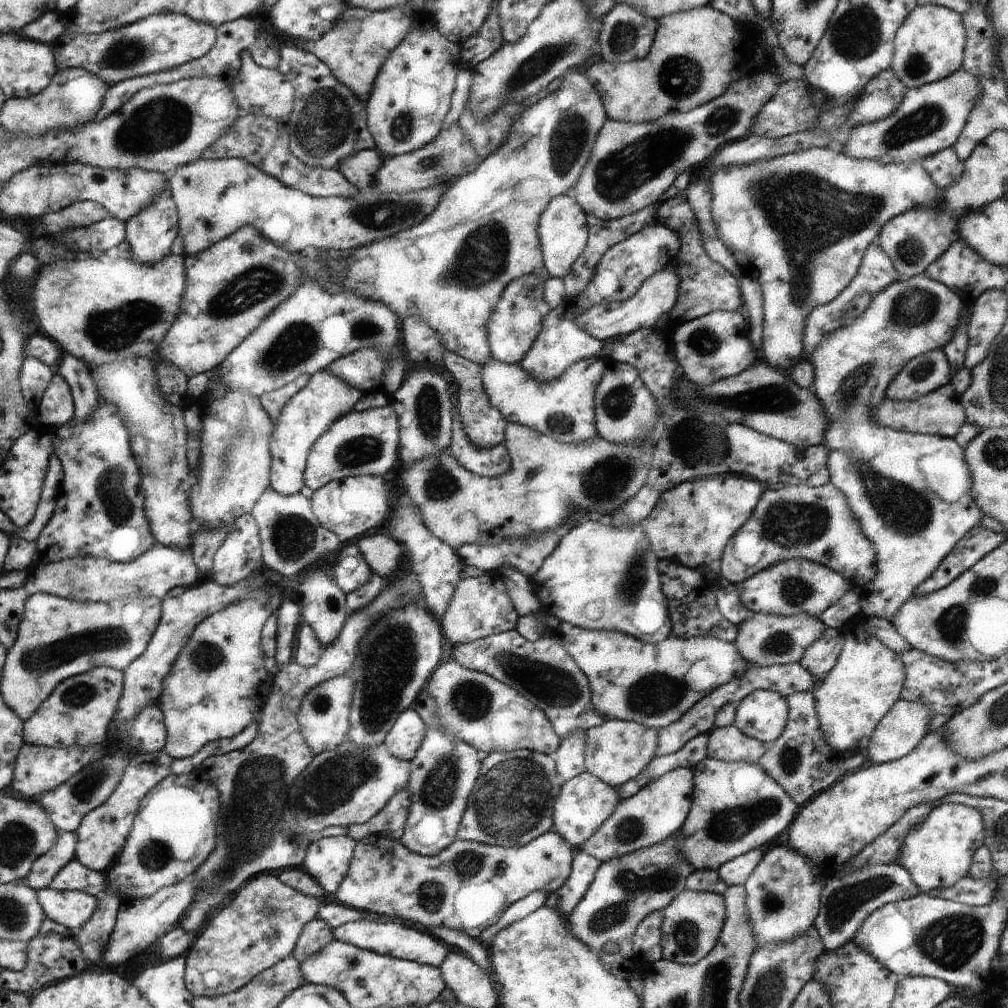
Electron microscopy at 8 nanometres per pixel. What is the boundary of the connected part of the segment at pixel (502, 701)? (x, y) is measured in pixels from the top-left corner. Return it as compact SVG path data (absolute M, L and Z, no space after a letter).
M455 660L436 669L436 674L432 674L428 681L427 690L435 699L442 730L468 742L478 752L482 750L490 754L528 749L552 754L562 741L544 711L514 687L498 682L492 675L468 669Z

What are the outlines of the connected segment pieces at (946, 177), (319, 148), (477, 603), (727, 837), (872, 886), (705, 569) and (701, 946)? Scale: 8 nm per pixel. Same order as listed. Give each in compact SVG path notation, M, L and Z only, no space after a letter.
M952 147L940 150L919 161L930 175L932 182L942 189L950 188L963 174L965 164L957 157Z
M285 45L281 46L279 53L281 57L277 69L287 75L296 91L295 110L288 114L286 122L291 153L308 166L338 170L344 158L364 149L374 149L375 137L367 125L367 103L360 100L344 83L336 80L327 63L314 53Z
M486 574L476 577L464 577L460 581L443 618L443 631L453 645L463 645L478 641L498 633L517 630L519 614L510 595L506 592L507 586L500 578L489 578Z
M706 757L694 768L694 802L687 814L685 824L676 833L679 854L683 861L699 870L715 870L733 858L750 853L754 848L764 846L780 832L784 832L797 815L798 806L759 763L742 761L719 761Z
M848 862L842 868L832 870L832 878L824 885L822 908L819 909L815 926L826 951L840 949L854 940L867 916L876 909L915 897L920 892L911 874L896 863L854 867L852 862Z
M718 475L695 481L683 482L674 489L663 492L656 501L650 516L645 518L643 527L651 542L651 549L660 558L670 558L677 563L683 563L702 574L705 579L715 579L720 572L720 558L737 530L750 518L754 507L757 505L765 485L756 479L742 475Z
M687 888L662 911L663 914L663 958L683 965L693 965L702 961L719 942L727 907L723 895L716 893L689 891Z

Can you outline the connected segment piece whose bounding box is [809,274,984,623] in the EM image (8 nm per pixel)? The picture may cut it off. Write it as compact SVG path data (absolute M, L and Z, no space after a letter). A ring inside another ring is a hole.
M924 274L898 280L888 285L882 293L873 296L866 310L854 322L830 333L809 358L815 367L815 382L811 390L823 402L832 418L832 426L828 428L824 442L831 452L830 483L847 495L851 509L855 511L862 529L878 552L878 576L866 584L865 592L859 596L860 611L868 617L886 619L891 623L900 608L915 594L918 586L932 576L968 532L980 526L984 517L978 504L960 504L970 502L968 494L971 490L968 488L971 488L973 480L971 469L964 462L965 454L962 454L962 448L958 452L959 444L952 437L901 432L873 424L875 406L885 399L888 385L902 367L919 354L934 348L942 349L946 342L950 342L961 323L960 316L970 312L970 308L968 311L964 308L960 297L944 282L929 279ZM936 322L942 322L944 326L938 328L942 340L932 340L932 336L928 336L930 326ZM882 344L902 351L900 364L890 368L878 368L874 364L874 350L878 350Z

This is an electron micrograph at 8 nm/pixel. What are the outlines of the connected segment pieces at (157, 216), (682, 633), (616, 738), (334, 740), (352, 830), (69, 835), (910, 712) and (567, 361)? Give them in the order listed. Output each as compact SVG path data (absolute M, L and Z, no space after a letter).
M167 181L166 190L154 200L154 204L148 205L126 222L126 239L134 253L132 259L138 259L143 263L158 263L172 254L172 242L179 236L179 213L168 184Z
M704 585L691 589L686 597L672 599L667 596L671 634L674 637L699 637L710 635L733 642L737 628L719 611L716 592Z
M605 720L602 725L585 732L586 771L617 789L647 768L656 757L657 744L658 733L652 727L634 721Z
M346 673L320 683L303 698L302 708L298 712L299 728L314 754L334 750L348 738L354 690L354 679Z
M409 789L401 790L396 793L386 808L382 812L375 814L370 821L361 825L350 825L348 836L357 842L360 837L366 835L384 835L393 839L400 839L403 836L403 830L407 822L407 816L411 805L411 794Z
M60 831L58 842L54 848L35 862L35 868L28 877L29 885L37 891L50 889L62 869L70 865L76 858L78 841L77 833Z
M898 701L894 708L882 718L869 741L869 758L867 764L884 764L906 757L918 746L929 732L930 720L934 712L926 703Z
M565 300L551 310L548 318L546 318L546 322L544 322L543 332L539 334L538 340L532 345L527 356L519 362L520 366L524 367L524 370L527 370L532 378L540 382L547 383L558 380L575 362L595 357L600 350L603 350L604 342L600 342L600 339L596 340L579 323L564 316L566 308L572 302L573 300Z

